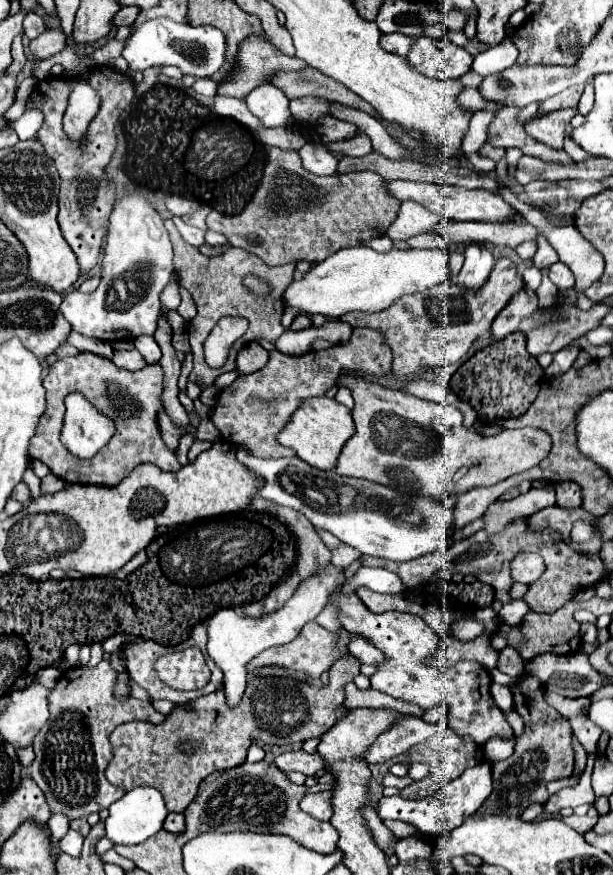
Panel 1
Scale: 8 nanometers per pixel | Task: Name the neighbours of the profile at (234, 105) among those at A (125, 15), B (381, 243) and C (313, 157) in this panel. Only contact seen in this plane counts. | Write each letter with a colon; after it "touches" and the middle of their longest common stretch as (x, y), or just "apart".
A: apart
B: apart
C: apart

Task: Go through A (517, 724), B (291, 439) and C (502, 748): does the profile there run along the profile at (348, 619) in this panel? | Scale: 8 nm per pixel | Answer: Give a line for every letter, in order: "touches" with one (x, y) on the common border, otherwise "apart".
A: touches (509, 725)
B: apart
C: touches (498, 737)

